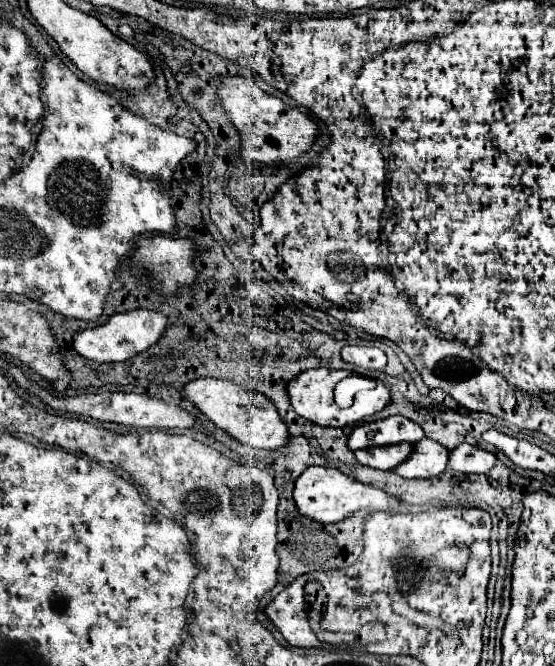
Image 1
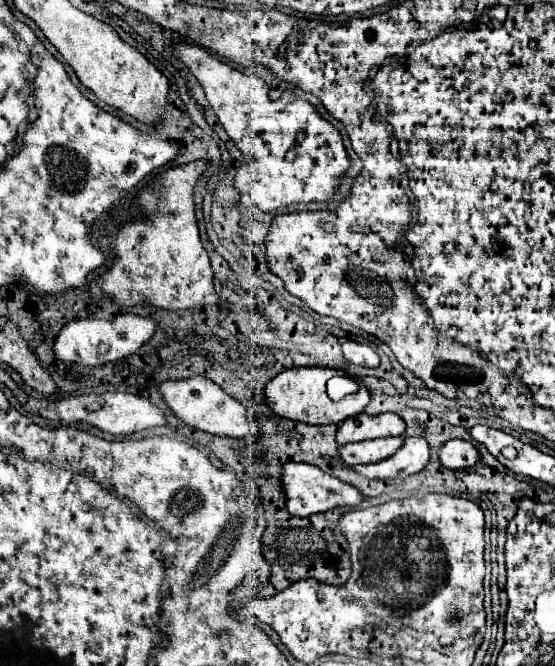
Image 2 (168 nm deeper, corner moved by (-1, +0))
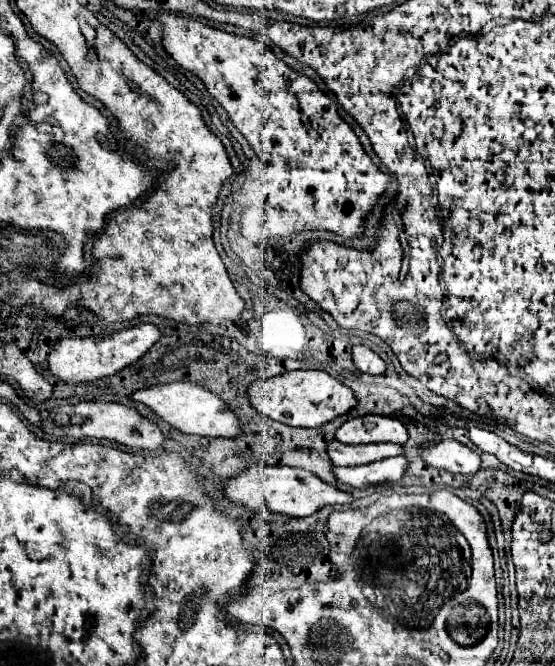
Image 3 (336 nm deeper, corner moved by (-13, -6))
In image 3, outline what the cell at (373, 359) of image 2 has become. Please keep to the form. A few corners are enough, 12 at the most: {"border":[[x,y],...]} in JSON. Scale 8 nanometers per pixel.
{"border":[[364,345],[352,349],[354,365],[364,373],[382,375],[386,363]]}

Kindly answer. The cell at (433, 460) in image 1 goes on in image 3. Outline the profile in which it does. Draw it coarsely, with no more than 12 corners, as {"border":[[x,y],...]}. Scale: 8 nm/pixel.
{"border":[[408,457],[364,467],[336,467],[336,479],[358,489],[400,481]]}

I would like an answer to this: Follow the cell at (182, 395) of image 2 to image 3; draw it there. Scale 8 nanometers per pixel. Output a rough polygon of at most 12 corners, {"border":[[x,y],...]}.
{"border":[[198,383],[132,393],[174,429],[240,437],[236,413]]}

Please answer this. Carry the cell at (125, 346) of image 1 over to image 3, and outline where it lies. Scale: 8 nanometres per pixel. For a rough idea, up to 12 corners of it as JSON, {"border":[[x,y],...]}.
{"border":[[152,323],[54,345],[50,371],[66,383],[114,375],[160,331]]}

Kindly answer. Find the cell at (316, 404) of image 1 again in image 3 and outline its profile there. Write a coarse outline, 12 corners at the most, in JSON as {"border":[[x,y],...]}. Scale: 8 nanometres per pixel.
{"border":[[326,371],[254,381],[258,411],[292,427],[320,427],[356,407]]}

